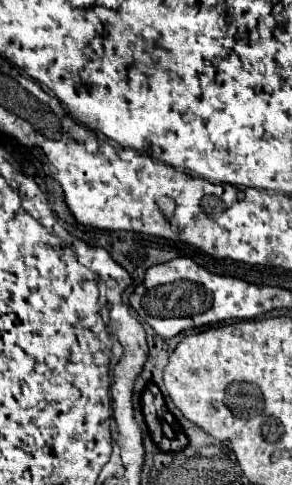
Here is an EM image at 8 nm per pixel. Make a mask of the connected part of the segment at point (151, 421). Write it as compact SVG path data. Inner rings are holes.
M147 383L143 395L141 395L141 409L143 409L143 417L145 417L145 423L149 427L149 433L151 433L151 439L155 441L155 445L161 449L161 451L179 451L187 445L187 439L185 439L185 433L181 427L177 427L177 421L173 425L173 433L175 433L175 439L169 439L165 437L163 433L163 423L165 423L165 417L167 417L167 405L163 401L163 395L161 391L157 389L155 383Z

